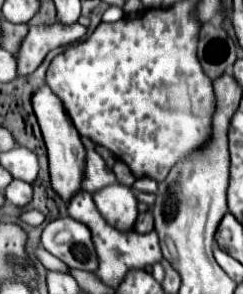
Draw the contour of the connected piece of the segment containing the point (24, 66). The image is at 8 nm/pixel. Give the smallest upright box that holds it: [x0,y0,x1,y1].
[17,23,87,75]

